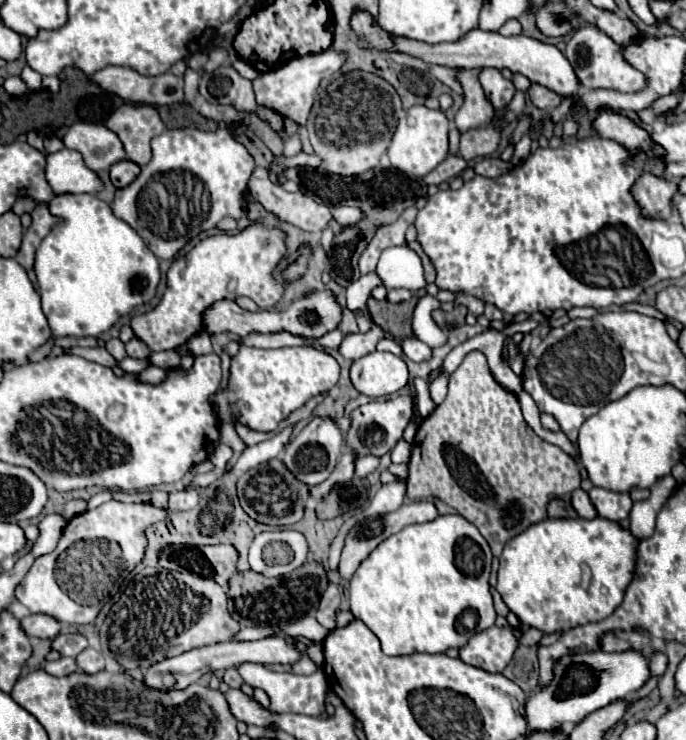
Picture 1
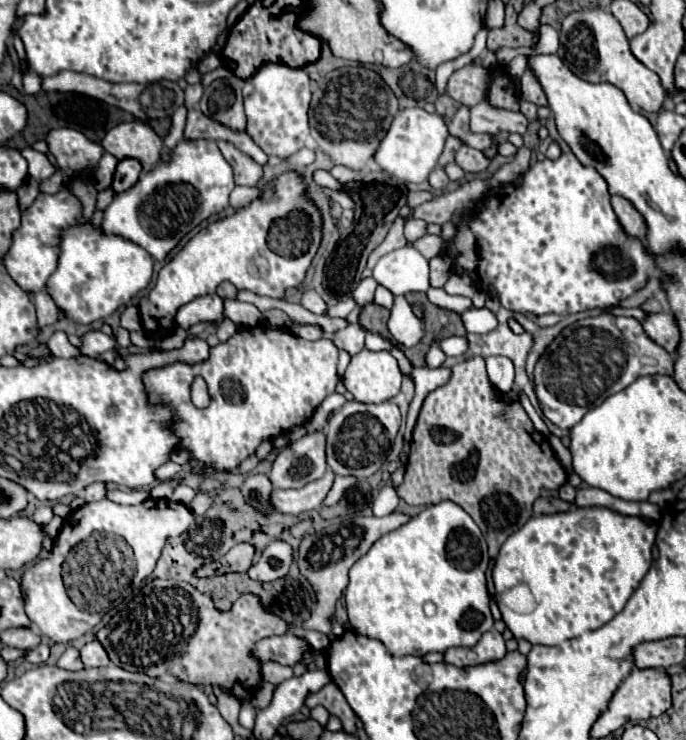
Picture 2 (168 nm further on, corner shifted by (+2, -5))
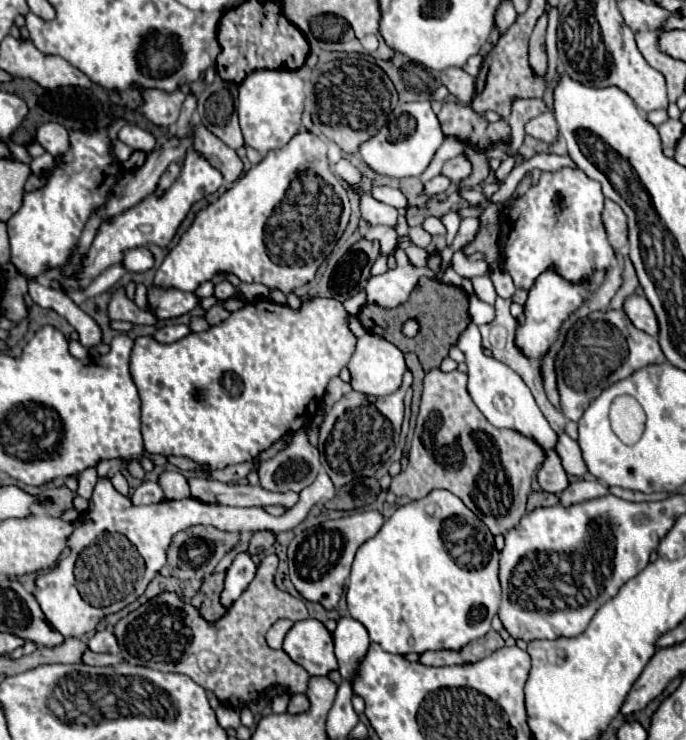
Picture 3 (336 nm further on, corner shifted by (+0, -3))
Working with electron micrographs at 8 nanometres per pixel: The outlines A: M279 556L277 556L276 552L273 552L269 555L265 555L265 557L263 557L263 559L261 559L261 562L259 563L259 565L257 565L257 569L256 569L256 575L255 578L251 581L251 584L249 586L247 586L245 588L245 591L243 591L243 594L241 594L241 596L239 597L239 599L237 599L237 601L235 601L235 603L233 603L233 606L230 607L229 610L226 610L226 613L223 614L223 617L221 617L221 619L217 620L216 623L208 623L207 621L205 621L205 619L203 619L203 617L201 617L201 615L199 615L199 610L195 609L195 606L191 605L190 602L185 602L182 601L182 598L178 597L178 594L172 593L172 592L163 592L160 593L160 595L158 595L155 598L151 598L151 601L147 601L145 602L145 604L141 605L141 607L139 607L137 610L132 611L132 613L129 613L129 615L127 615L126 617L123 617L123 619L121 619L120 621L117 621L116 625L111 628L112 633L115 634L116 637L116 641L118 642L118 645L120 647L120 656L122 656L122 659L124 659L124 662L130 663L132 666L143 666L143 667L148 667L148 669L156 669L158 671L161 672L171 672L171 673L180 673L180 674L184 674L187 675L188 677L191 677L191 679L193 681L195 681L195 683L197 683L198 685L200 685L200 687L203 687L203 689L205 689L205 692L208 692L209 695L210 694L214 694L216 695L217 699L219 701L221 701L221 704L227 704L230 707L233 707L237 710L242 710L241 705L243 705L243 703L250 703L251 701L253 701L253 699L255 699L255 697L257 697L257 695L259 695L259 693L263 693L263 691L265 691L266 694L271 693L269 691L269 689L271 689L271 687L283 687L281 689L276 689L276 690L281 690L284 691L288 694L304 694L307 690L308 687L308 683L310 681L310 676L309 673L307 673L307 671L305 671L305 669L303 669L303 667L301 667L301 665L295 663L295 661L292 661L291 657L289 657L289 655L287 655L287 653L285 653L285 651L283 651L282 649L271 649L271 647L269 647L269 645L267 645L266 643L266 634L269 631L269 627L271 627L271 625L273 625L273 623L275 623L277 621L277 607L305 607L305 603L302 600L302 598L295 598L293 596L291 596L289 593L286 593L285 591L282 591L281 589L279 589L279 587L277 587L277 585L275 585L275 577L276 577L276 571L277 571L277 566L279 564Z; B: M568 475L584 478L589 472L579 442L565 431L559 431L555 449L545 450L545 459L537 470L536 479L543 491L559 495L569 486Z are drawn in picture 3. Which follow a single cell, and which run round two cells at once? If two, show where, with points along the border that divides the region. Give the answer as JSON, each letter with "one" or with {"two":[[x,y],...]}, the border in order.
{"A":"one","B":{"two":[[555,449],[562,468],[568,474]]}}

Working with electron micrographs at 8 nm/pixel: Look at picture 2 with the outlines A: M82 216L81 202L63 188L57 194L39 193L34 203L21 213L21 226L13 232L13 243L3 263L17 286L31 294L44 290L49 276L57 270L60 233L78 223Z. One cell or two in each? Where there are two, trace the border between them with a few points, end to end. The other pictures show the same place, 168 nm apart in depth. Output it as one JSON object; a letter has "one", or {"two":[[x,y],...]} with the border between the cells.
{"A":"one"}

